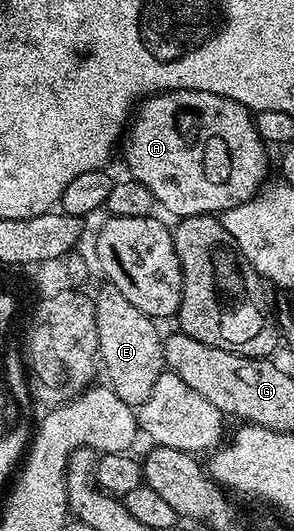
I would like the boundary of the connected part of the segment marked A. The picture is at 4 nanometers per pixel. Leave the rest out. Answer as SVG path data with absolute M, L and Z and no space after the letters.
M180 89L159 91L143 98L133 112L124 147L125 143L129 178L146 186L154 194L155 204L173 217L227 211L257 195L267 182L266 170L270 167L270 159L266 156L268 147L256 129L250 108L216 93Z

